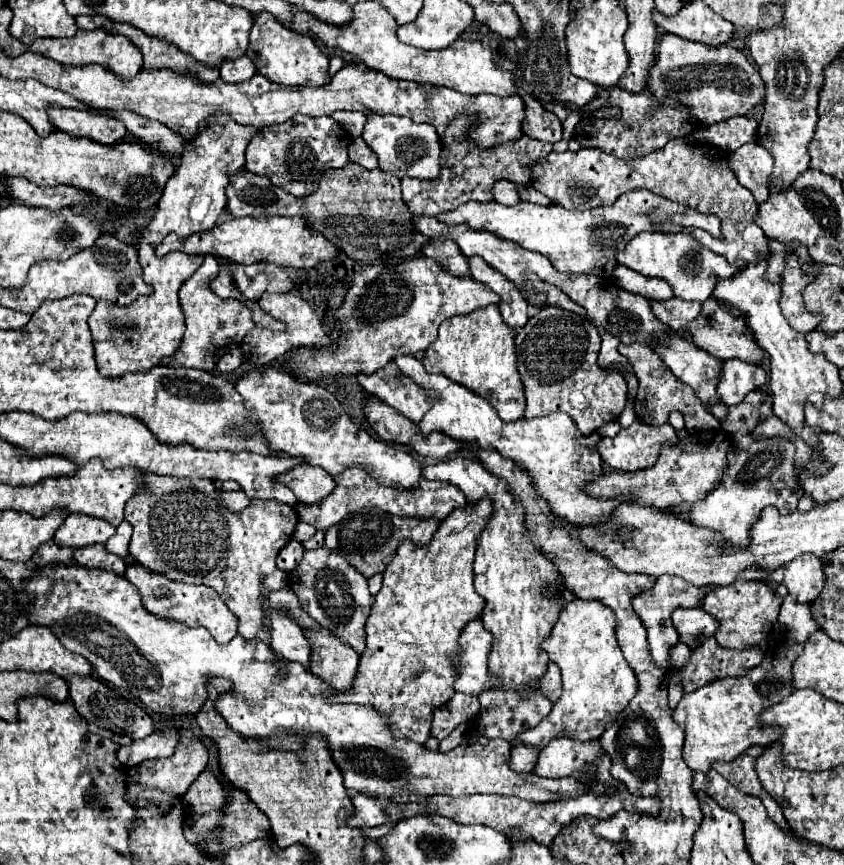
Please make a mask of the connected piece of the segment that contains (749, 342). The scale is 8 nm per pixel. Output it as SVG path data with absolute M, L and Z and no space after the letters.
M707 299L703 303L703 315L699 315L699 319L695 319L695 323L691 323L691 327L687 327L687 335L693 339L693 343L697 347L701 347L703 351L707 351L709 355L727 361L727 359L741 359L741 361L749 361L749 363L759 363L763 359L763 351L757 347L755 339L751 339L749 335L743 335L745 331L745 321L743 315L739 315L741 319L735 319L733 315L729 315L719 303L715 303L715 299Z

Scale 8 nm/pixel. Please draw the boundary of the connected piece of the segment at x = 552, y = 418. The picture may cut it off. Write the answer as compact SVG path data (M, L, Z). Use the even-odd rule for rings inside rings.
M401 355L395 359L397 367L403 375L411 377L417 385L437 391L435 405L425 413L423 421L419 423L419 429L423 435L429 435L433 431L445 433L453 439L477 443L479 447L495 447L499 455L511 457L515 463L523 465L527 473L533 479L533 485L537 493L553 507L555 513L565 517L567 521L575 525L595 525L605 523L611 519L613 511L625 503L631 501L629 497L615 497L615 499L597 499L587 495L583 489L591 479L603 477L603 461L597 455L597 441L601 435L595 431L591 435L583 435L577 431L571 417L565 413L551 413L547 417L537 419L519 419L515 423L503 423L499 419L497 411L491 407L489 401L483 397L471 393L467 387L447 379L445 375L431 375L423 369L423 363L417 361L413 355Z

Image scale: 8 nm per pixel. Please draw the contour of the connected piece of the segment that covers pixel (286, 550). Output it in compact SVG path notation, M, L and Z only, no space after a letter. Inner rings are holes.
M291 539L291 541L289 541L289 543L279 551L279 555L276 559L277 567L285 573L293 571L293 569L299 565L299 561L301 561L303 551L305 551L303 545L301 545L299 541Z

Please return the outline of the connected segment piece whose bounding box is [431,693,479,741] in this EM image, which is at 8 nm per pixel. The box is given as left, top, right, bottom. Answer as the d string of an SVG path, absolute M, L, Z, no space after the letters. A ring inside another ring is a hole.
M455 693L453 699L449 699L443 707L437 707L433 711L431 735L437 737L439 741L445 739L451 729L455 729L459 723L473 719L477 715L477 711L479 711L477 697Z

